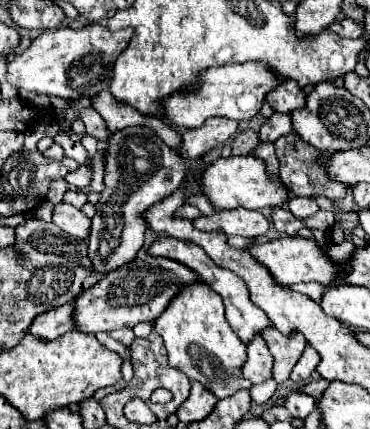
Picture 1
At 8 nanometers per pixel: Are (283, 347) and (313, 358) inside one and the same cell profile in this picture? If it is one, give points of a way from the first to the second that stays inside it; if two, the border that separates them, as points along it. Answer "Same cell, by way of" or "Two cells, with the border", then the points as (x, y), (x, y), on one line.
Two cells, with the border (289, 382), (291, 371), (293, 370), (293, 367), (296, 365), (296, 362), (300, 359), (300, 356), (304, 353), (304, 350), (306, 349), (307, 345)

